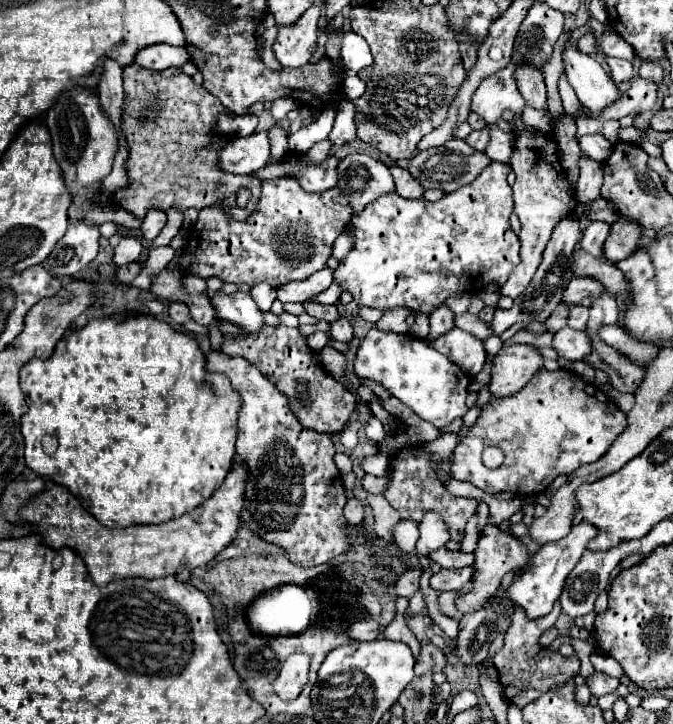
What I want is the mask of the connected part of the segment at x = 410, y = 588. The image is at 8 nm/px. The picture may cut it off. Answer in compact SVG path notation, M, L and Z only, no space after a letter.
M421 565L409 567L409 569L397 579L397 585L395 585L397 595L401 595L401 597L411 597L411 595L419 589L419 577L421 577L423 571L425 571L425 569L423 569Z

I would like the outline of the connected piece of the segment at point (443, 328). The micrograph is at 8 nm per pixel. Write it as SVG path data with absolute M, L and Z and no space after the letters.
M447 307L435 309L431 313L431 317L429 317L429 327L431 327L429 329L429 335L427 335L429 341L445 335L447 331L451 331L455 327L455 323L453 323L453 311L449 311Z

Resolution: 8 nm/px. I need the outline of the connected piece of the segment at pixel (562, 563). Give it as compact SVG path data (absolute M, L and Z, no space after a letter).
M581 523L581 525L575 525L571 527L569 535L559 539L559 541L553 541L549 545L543 545L529 561L529 569L525 569L519 577L515 577L511 581L511 585L505 589L505 597L515 605L515 607L521 607L525 611L525 615L529 619L539 619L543 615L547 615L555 601L559 599L561 595L561 589L563 589L563 583L565 583L565 577L569 575L569 569L573 569L573 565L577 565L581 553L585 551L585 545L589 543L591 537L597 535L597 529L593 529L593 525L589 523Z

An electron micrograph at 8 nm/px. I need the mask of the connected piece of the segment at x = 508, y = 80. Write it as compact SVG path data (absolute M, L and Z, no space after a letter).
M505 67L501 73L481 81L471 97L471 111L477 113L485 123L501 121L505 109L513 109L521 115L525 99L517 93L517 83L513 81L513 67Z

